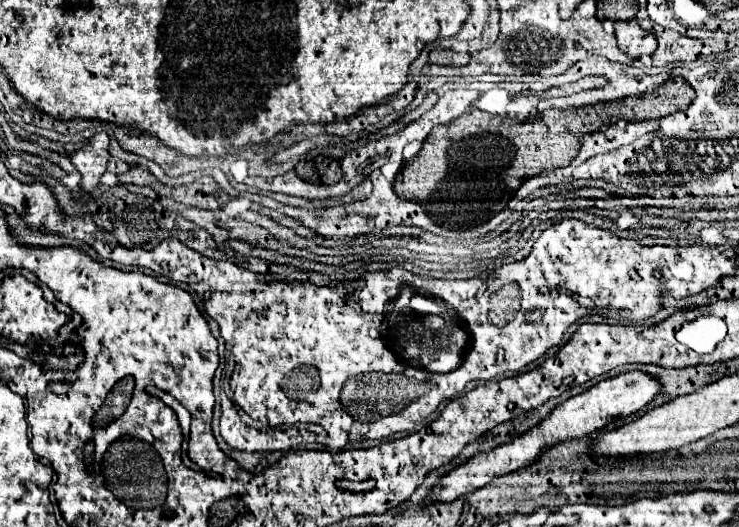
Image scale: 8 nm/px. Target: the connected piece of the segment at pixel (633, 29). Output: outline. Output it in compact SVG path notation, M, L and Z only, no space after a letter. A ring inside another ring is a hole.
M616 20L614 22L616 28L616 40L620 50L630 56L630 58L640 58L644 54L654 54L656 50L656 40L654 36L650 36L650 32L646 32L642 26L638 26L636 22L622 22Z

